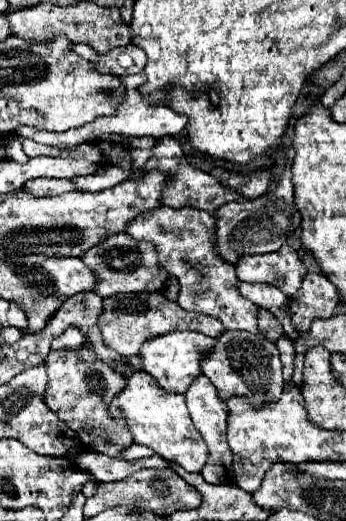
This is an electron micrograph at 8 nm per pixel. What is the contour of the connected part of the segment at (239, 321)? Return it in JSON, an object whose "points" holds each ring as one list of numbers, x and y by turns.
{"points":[[159,206,153,214,133,218,133,222,125,228,125,234,137,240,153,242,157,258,161,258,161,268,171,276,177,276,181,284,177,300,181,308,219,318,225,330,247,330,257,334,257,306,237,292,239,280,235,276,235,266,217,258,217,252,213,250,213,222,215,218,209,212,201,212,197,208,173,210]]}

